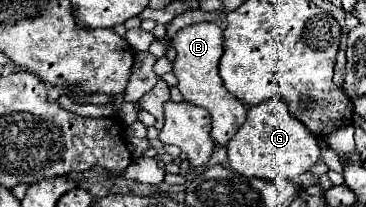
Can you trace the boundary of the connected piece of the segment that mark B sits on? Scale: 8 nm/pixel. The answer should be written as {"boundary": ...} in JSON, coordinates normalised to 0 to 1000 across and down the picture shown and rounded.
{"boundary":[[[536,111],[492,140],[470,179],[470,217],[486,246],[475,285],[475,362],[486,382],[486,430],[503,478],[525,507],[546,507],[574,536],[579,565],[579,671],[601,700],[617,700],[628,662],[672,575],[672,507],[617,440],[612,391],[596,362],[596,295],[612,256],[612,140],[596,111]]]}

